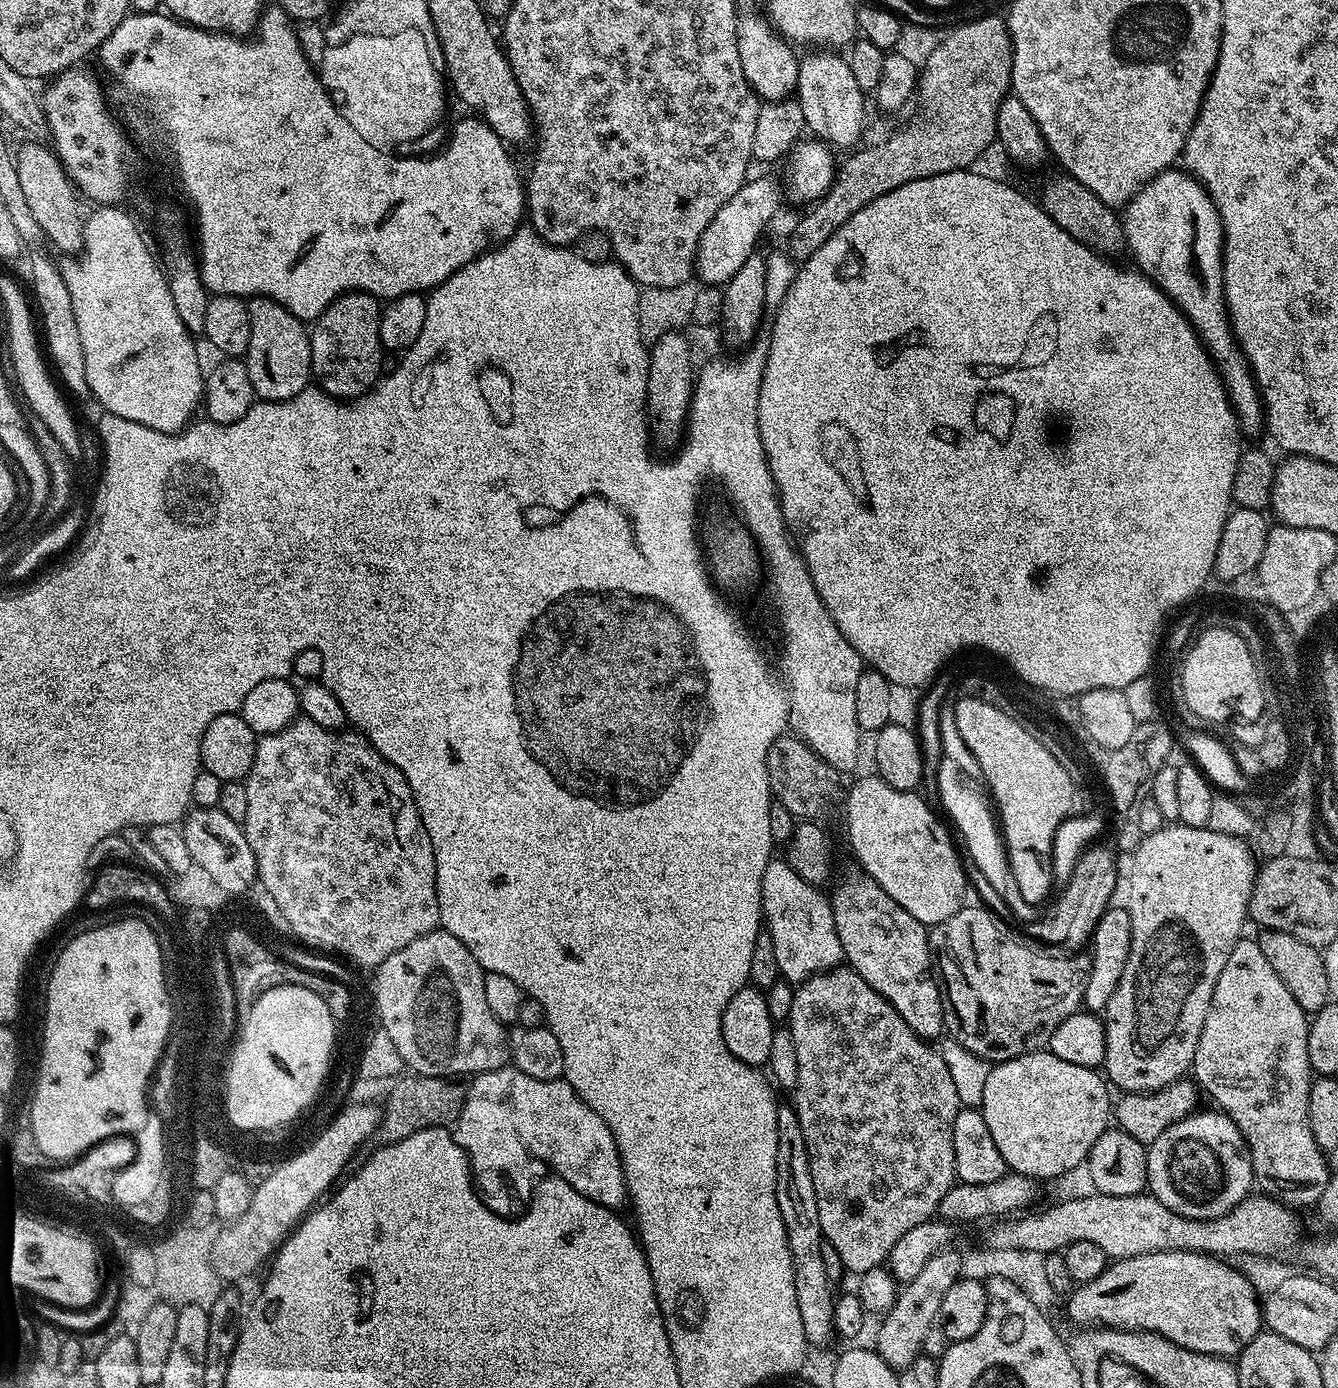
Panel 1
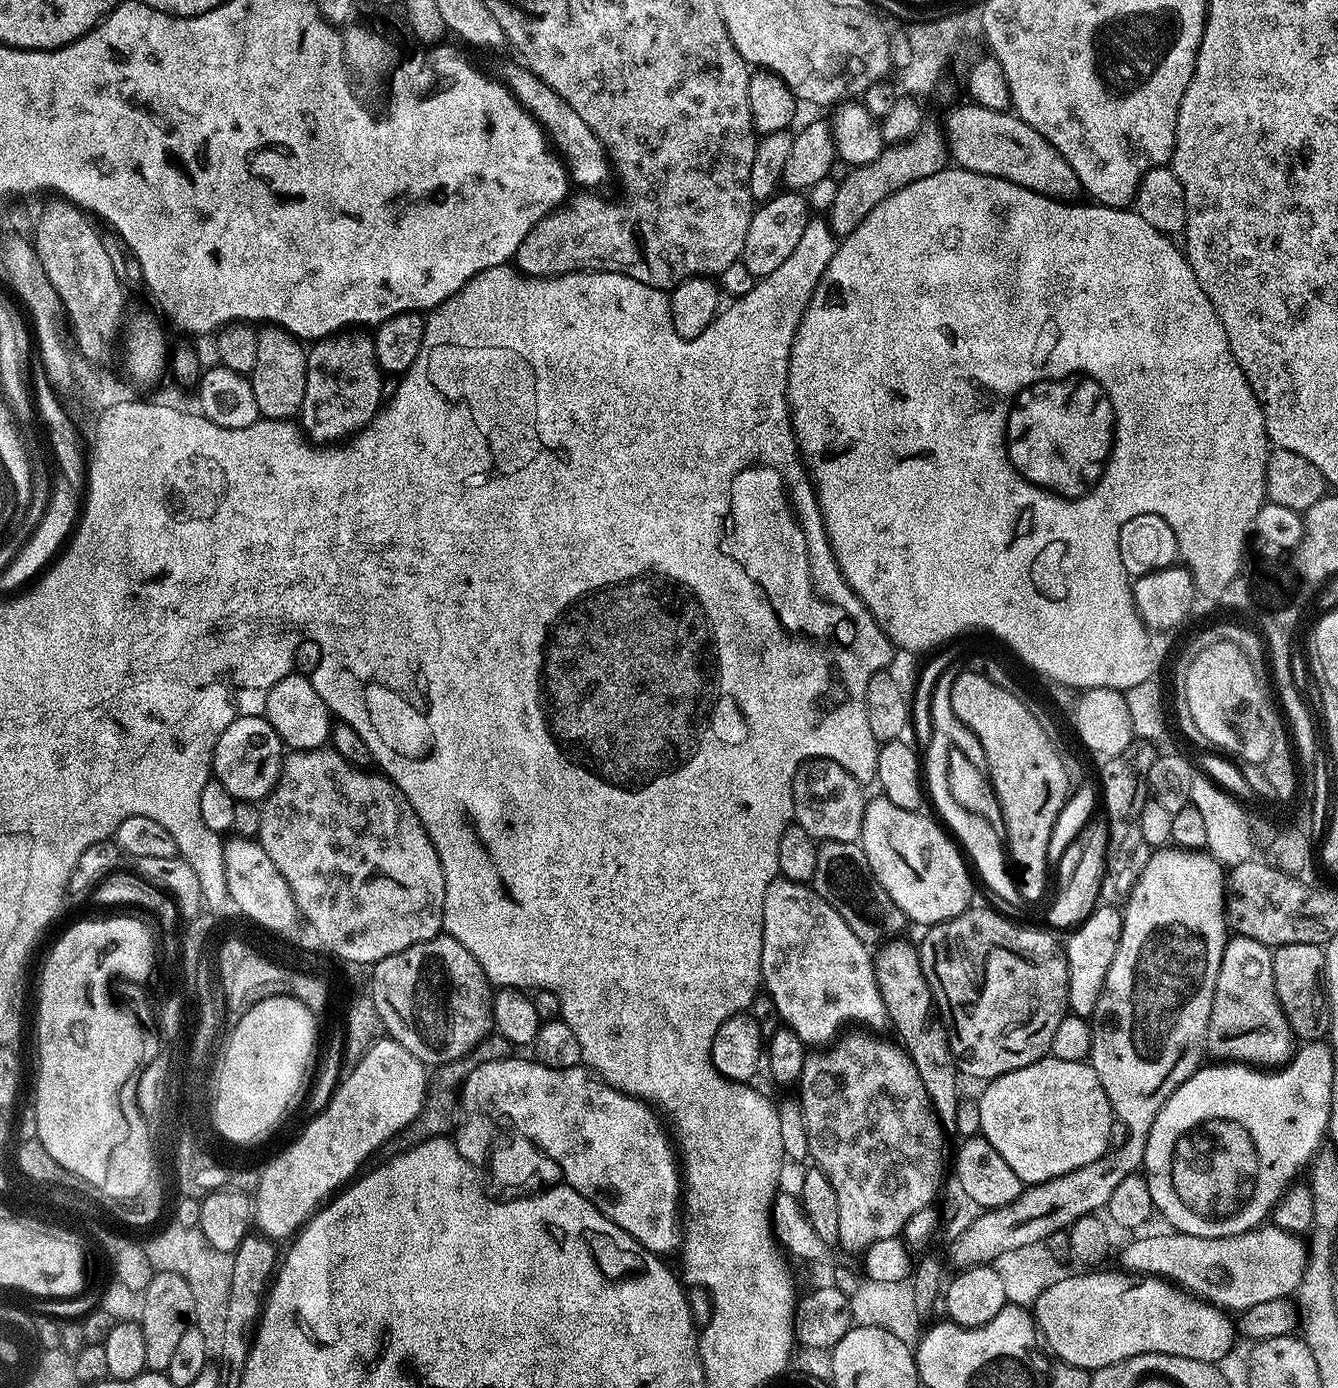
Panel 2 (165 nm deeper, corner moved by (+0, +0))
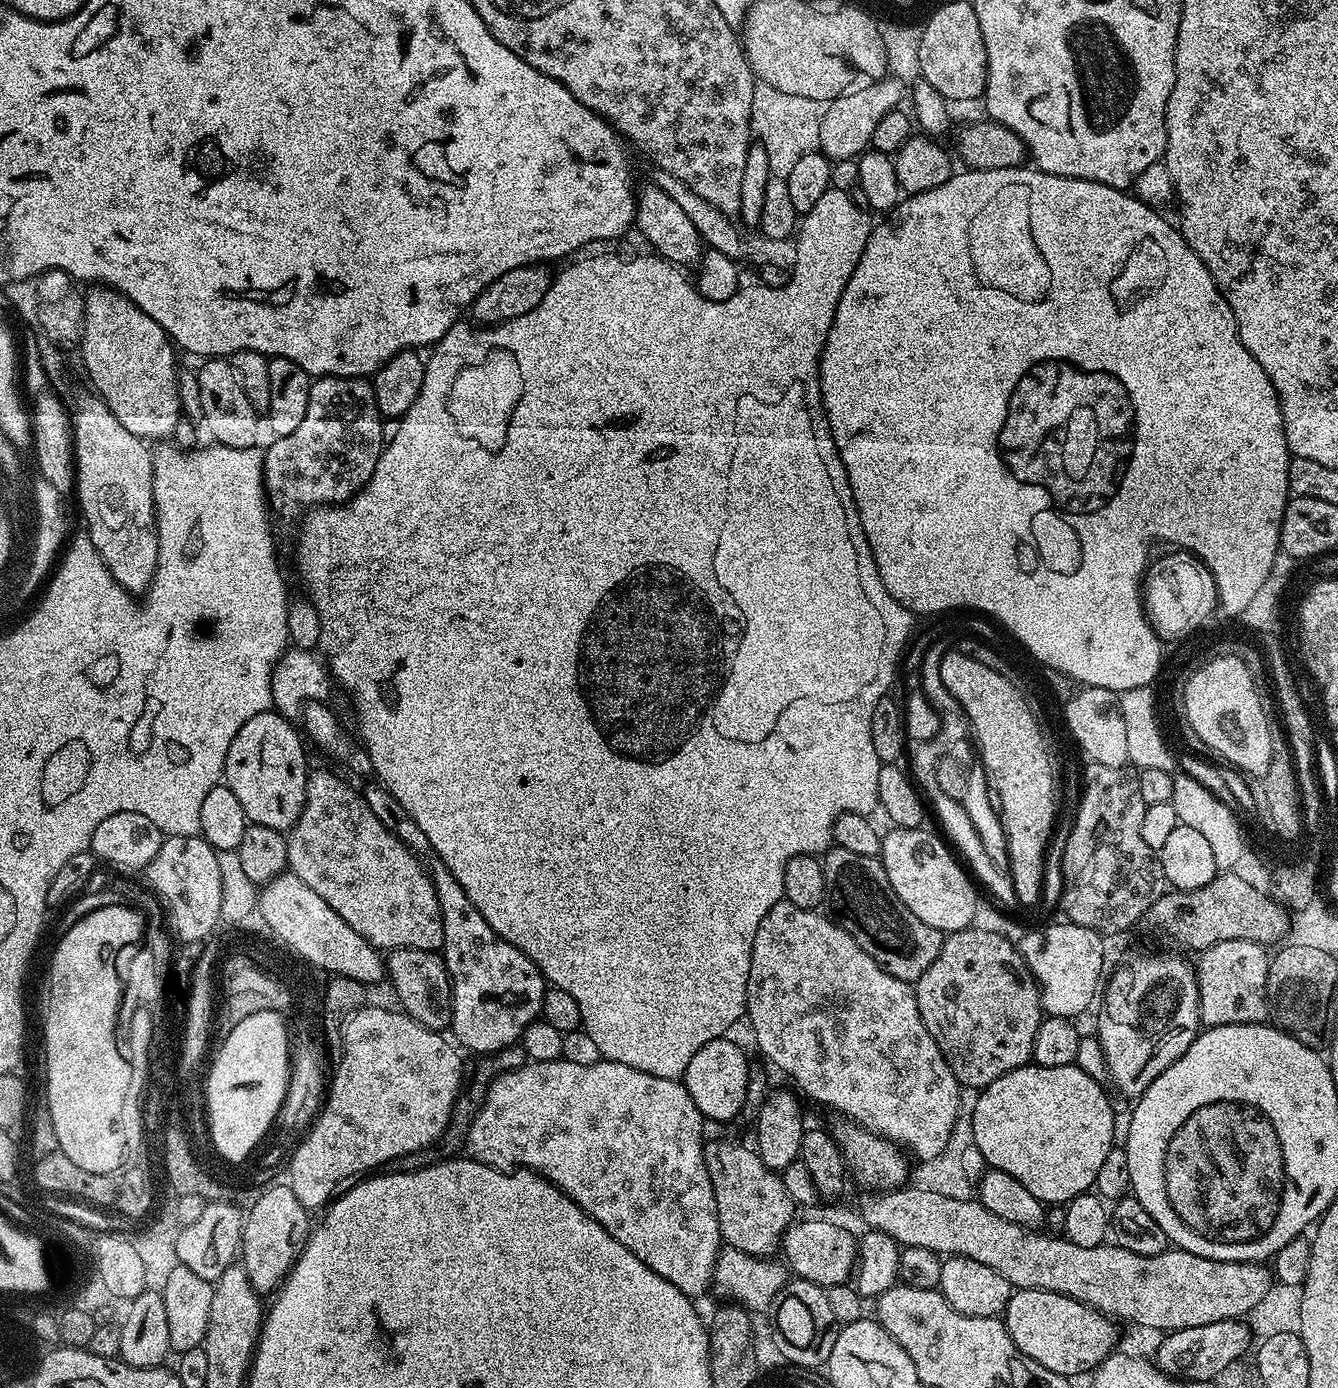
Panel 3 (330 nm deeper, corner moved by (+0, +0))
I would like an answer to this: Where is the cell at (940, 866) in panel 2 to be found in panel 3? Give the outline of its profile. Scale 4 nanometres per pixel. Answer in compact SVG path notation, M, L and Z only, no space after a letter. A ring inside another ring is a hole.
M924 826L893 827L888 830L892 832L885 831L878 858L884 863L890 886L894 886L894 894L902 898L910 914L918 914L918 918L922 918L926 926L934 926L945 934L957 932L973 923L978 901L977 885L966 871L965 865L954 855L953 849L939 835L936 837L926 829Z

